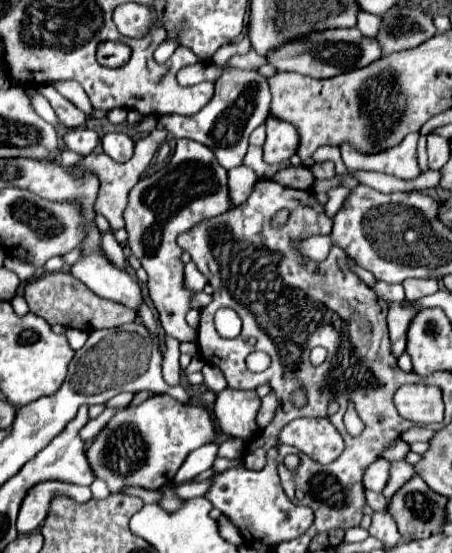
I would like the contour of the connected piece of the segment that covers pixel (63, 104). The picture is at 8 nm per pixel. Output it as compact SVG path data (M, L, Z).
M45 84L45 86L39 86L39 92L51 102L53 110L57 112L61 124L65 124L67 128L77 128L77 126L83 126L85 124L85 114L73 104L73 102L67 102L67 98L63 98L53 84Z

